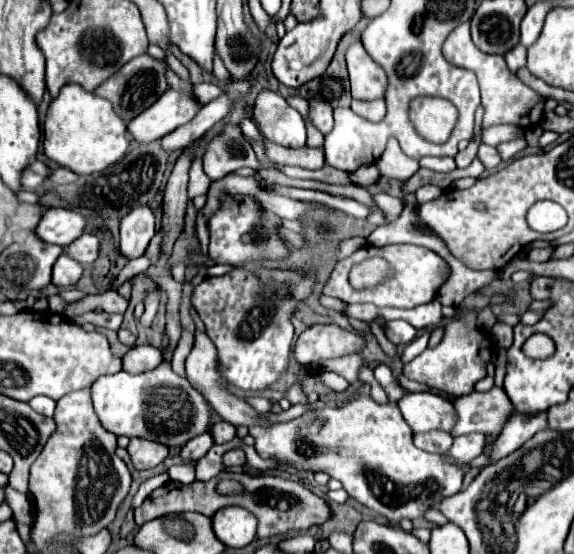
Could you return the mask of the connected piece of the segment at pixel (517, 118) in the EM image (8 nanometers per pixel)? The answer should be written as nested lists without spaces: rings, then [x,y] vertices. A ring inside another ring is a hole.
[[[462,23],[456,27],[448,39],[444,41],[442,53],[448,63],[457,67],[464,67],[475,72],[481,91],[481,105],[484,107],[484,117],[482,117],[482,129],[492,127],[492,125],[518,125],[518,127],[530,127],[538,125],[544,113],[544,97],[540,97],[536,91],[526,87],[508,67],[502,55],[488,54],[478,50],[470,39],[470,23]]]

